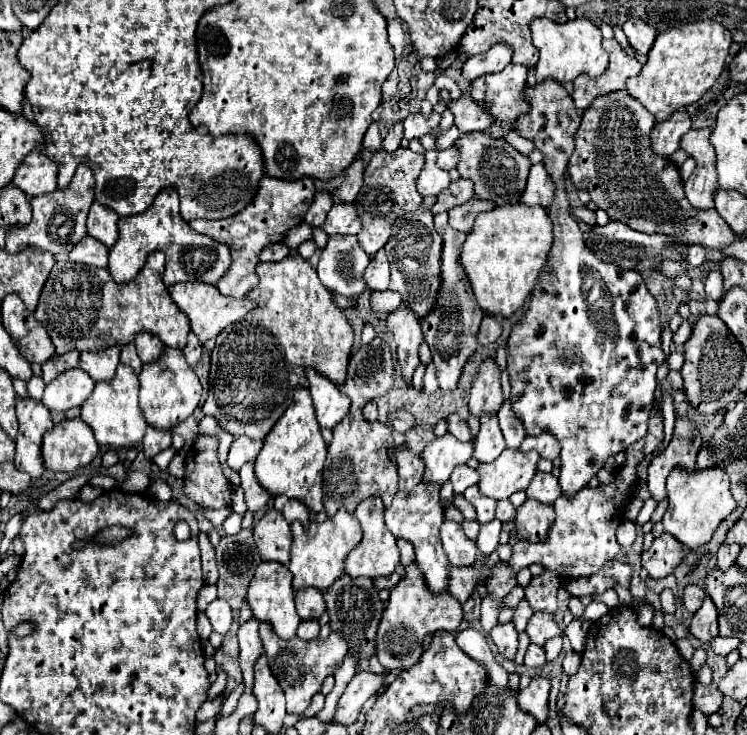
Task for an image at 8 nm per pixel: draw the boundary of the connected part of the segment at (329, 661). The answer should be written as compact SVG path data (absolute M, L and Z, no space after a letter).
M260 624L260 638L264 642L268 666L278 680L280 688L286 694L286 704L290 714L302 714L316 692L320 692L320 686L326 676L332 676L334 670L340 666L342 658L346 656L348 646L336 646L336 640L310 640L304 642L298 636L290 640L282 640L274 634L274 630L268 624Z

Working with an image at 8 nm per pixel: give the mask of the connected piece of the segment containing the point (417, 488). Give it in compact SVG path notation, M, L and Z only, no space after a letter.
M396 448L396 464L398 464L398 474L400 474L400 488L394 496L394 502L390 508L386 508L384 520L388 530L396 538L404 538L414 544L416 552L416 564L424 574L426 586L430 588L432 594L444 594L448 592L448 578L450 578L450 562L442 550L440 542L440 524L444 522L442 506L440 506L440 488L430 486L422 480L424 474L424 462L420 456L412 454L408 448Z

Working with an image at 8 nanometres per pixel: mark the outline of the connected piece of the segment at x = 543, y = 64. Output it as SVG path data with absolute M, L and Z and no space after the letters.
M534 18L534 22L530 22L530 32L532 32L532 44L540 52L540 60L536 64L538 82L552 78L558 84L564 84L564 82L572 82L580 74L588 74L590 78L596 78L608 66L608 54L602 48L600 28L594 26L588 18L568 20L564 24L552 22L548 18Z

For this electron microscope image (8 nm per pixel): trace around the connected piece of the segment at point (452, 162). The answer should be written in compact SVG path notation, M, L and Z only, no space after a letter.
M450 146L450 148L446 148L446 150L440 150L440 152L438 152L438 166L448 172L448 170L456 168L458 158L460 158L460 154L458 154L458 148L456 148L456 146Z

